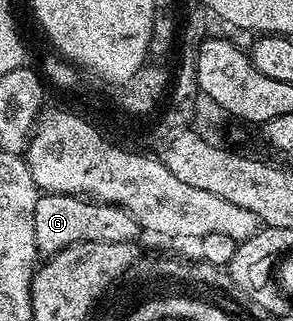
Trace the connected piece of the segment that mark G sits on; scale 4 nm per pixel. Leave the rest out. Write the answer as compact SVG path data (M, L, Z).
M48 192L40 195L37 206L33 210L33 238L37 250L44 257L53 256L56 252L65 250L74 244L96 240L97 242L125 242L134 241L135 235L140 235L139 224L132 216L115 204L100 204L98 200L88 200L81 196L66 196L65 194L53 194Z

